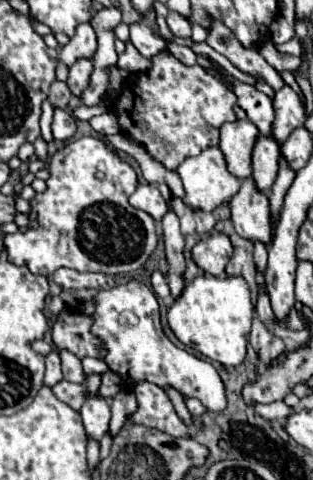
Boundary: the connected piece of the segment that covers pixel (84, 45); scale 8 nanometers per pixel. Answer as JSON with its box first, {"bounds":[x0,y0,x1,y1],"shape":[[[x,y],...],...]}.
{"bounds":[59,22,95,66],"shape":[[[83,22],[83,26],[77,26],[75,36],[69,40],[69,44],[63,46],[59,58],[71,66],[77,58],[91,58],[95,54],[95,28],[91,22]]]}

